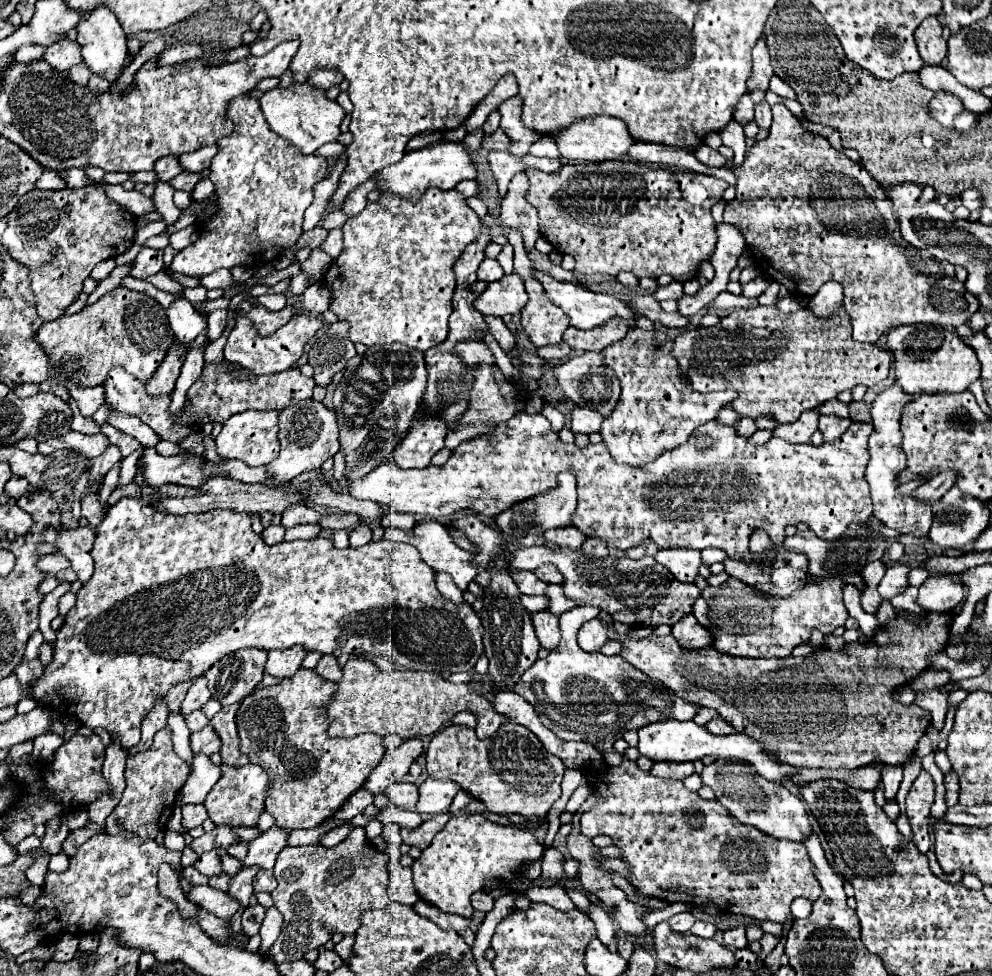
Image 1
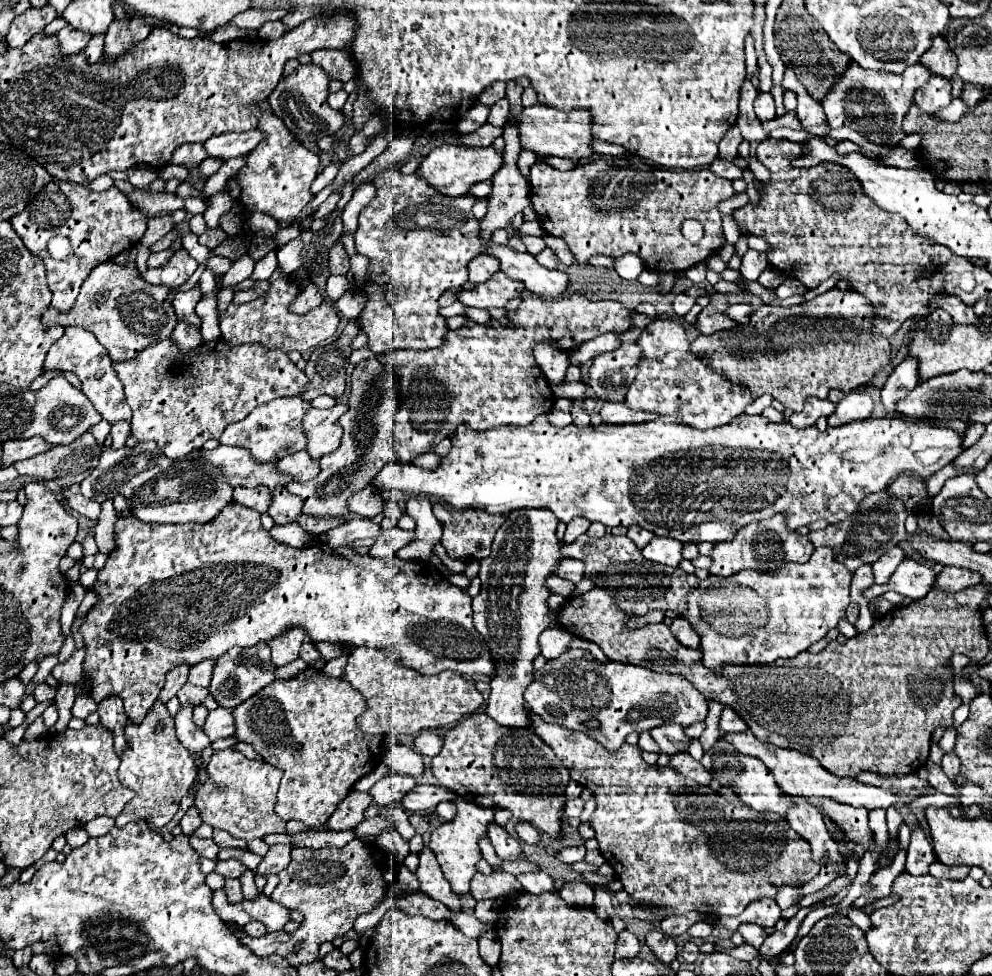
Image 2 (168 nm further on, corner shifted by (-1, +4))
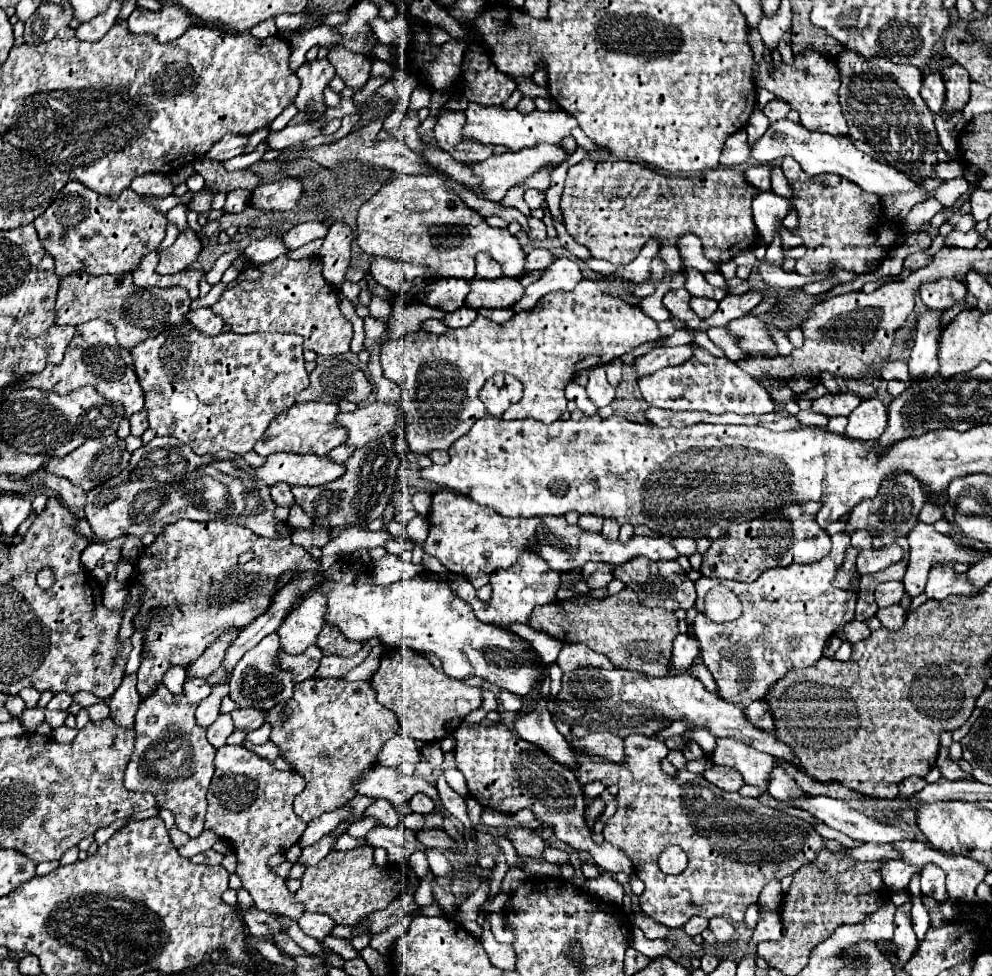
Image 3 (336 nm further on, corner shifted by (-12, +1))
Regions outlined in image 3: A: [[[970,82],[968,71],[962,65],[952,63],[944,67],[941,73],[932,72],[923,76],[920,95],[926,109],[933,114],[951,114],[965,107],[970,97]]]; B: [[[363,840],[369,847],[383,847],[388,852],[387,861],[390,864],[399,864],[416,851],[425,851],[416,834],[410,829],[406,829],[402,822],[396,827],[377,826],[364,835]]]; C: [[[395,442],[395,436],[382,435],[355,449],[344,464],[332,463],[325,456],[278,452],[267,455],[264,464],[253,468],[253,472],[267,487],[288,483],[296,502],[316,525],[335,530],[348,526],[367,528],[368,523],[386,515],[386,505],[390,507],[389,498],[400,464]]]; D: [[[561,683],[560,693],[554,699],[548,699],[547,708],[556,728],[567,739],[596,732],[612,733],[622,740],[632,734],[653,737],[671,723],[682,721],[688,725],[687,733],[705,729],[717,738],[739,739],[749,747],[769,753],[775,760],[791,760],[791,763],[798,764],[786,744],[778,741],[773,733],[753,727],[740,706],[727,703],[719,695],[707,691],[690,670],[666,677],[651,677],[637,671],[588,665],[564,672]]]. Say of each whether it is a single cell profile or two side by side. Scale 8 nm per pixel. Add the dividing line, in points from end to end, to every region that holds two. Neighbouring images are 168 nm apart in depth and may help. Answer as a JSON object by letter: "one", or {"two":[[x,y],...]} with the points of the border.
{"A":{"two":[[941,73],[945,89],[945,100],[941,111]]},"B":"one","C":{"two":[[344,464],[343,472],[327,483],[313,486],[294,485],[291,487]]},"D":"one"}

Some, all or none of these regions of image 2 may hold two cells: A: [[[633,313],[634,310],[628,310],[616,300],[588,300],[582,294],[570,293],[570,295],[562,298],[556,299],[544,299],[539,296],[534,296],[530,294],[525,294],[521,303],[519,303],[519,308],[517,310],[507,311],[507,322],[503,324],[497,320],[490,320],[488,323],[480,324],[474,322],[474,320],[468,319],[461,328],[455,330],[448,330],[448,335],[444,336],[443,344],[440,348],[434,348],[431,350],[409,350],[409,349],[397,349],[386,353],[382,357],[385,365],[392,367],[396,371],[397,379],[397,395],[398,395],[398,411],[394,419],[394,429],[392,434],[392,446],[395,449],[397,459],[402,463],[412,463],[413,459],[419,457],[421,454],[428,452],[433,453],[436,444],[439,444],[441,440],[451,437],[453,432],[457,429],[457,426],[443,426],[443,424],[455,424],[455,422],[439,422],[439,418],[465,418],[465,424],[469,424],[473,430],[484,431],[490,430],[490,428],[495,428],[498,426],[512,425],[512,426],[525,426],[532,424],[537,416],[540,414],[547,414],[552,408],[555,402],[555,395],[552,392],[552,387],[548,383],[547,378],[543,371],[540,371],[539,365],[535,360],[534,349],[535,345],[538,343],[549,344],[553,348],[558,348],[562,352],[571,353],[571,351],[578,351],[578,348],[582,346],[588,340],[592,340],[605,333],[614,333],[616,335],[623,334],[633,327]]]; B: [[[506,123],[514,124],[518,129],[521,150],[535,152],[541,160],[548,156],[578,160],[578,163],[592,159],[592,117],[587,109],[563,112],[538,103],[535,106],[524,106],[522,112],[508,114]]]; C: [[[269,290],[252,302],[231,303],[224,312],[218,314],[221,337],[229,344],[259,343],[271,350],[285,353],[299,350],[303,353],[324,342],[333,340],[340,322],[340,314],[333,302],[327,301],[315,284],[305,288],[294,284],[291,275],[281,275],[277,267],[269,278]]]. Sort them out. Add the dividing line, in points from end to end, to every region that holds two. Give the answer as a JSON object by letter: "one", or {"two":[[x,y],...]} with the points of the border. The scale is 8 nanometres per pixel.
{"A":"one","B":"one","C":{"two":[[302,288],[289,304],[291,311],[303,314],[321,302],[327,301]]}}

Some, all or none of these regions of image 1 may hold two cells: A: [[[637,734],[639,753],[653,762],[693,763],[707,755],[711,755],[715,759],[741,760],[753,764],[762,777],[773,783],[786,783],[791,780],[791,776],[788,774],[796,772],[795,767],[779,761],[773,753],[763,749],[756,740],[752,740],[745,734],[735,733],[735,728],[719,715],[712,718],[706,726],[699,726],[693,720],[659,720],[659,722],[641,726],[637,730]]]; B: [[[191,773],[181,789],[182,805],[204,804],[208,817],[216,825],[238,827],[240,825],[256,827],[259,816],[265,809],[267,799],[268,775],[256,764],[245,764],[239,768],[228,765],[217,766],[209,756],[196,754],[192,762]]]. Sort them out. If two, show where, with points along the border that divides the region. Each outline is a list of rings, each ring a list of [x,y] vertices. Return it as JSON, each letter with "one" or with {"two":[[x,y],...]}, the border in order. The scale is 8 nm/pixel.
{"A":{"two":[[705,726],[709,733],[716,735],[734,733]]},"B":{"two":[[222,766],[219,777],[203,799],[203,803]]}}

